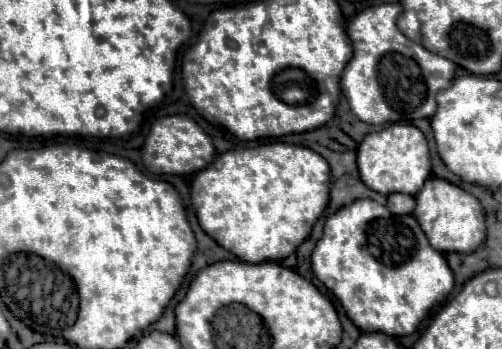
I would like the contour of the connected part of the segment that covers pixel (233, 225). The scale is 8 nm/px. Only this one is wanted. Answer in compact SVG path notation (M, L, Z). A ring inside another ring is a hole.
M264 143L258 147L230 149L218 155L212 165L194 175L192 205L202 229L224 249L232 251L246 263L280 261L296 251L310 235L312 225L328 205L330 167L324 157L308 147L288 143Z

